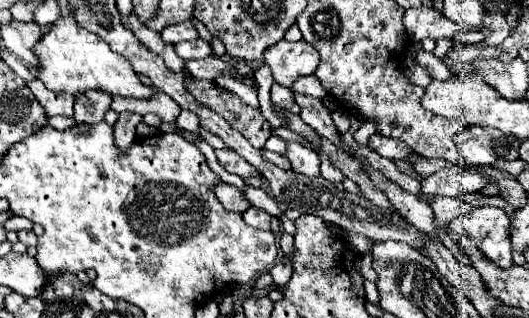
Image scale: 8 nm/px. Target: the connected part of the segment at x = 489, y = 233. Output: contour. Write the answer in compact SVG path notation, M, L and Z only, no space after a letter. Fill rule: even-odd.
M479 207L463 217L453 219L453 231L471 235L477 249L497 263L499 267L511 267L511 239L509 239L509 217L501 207Z

